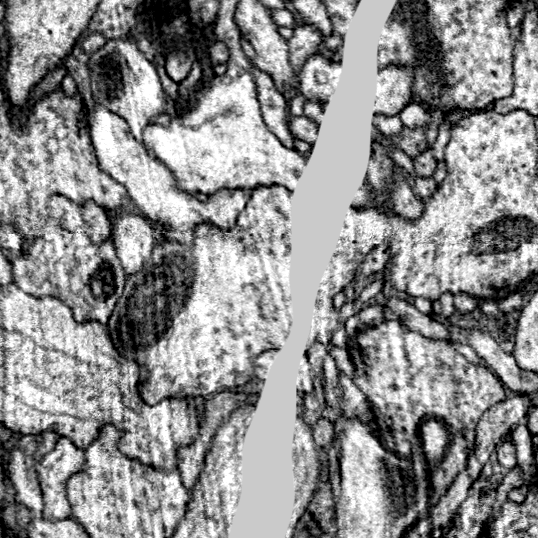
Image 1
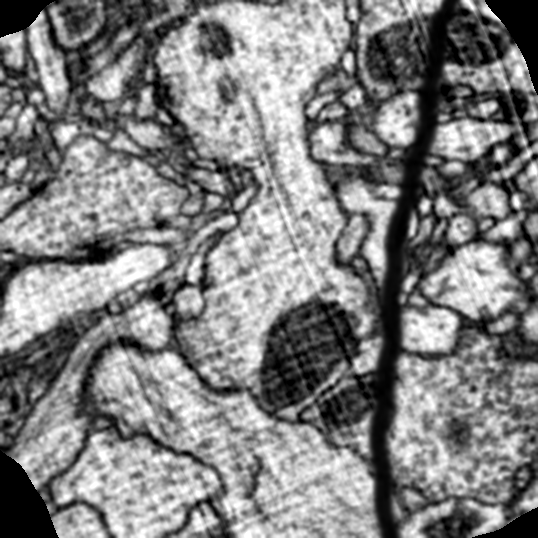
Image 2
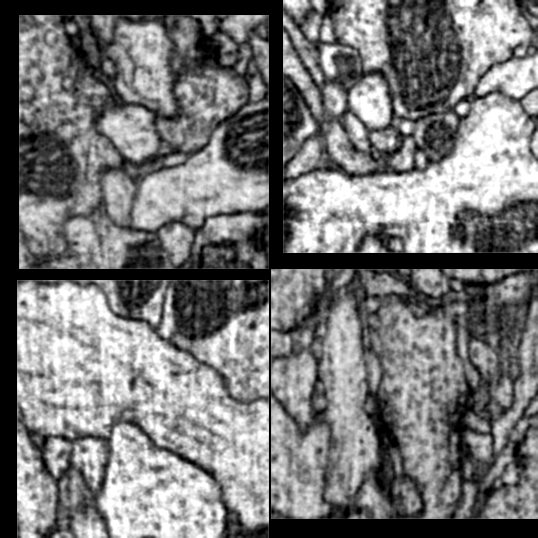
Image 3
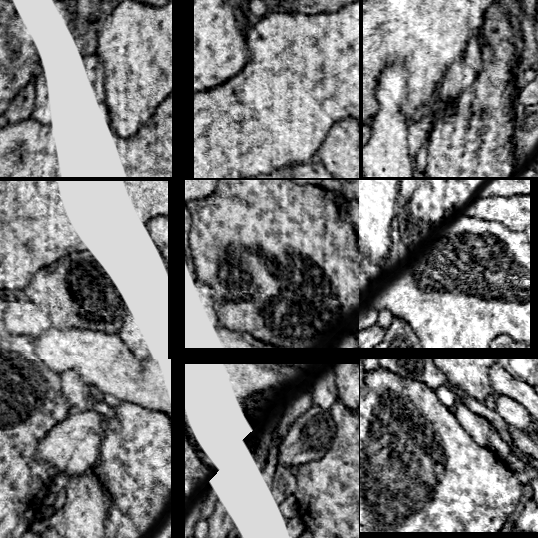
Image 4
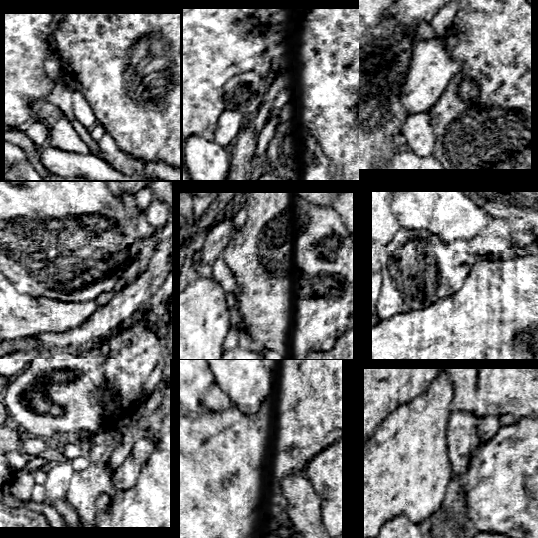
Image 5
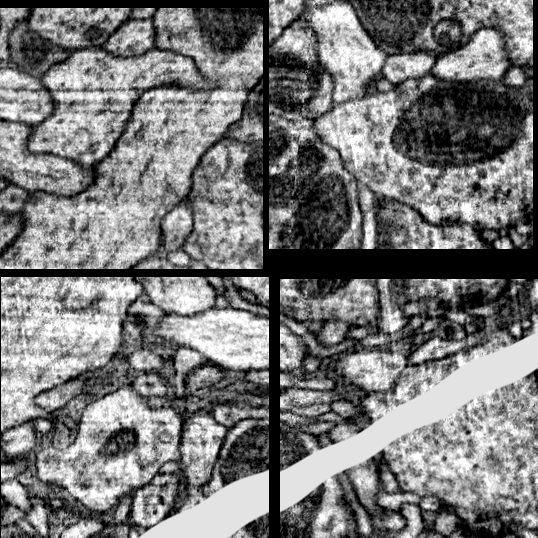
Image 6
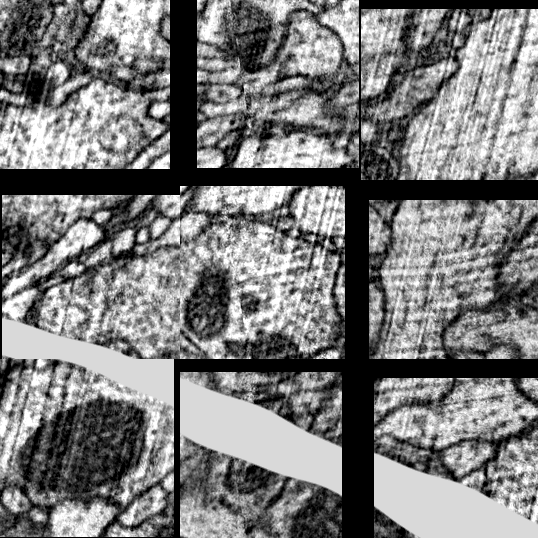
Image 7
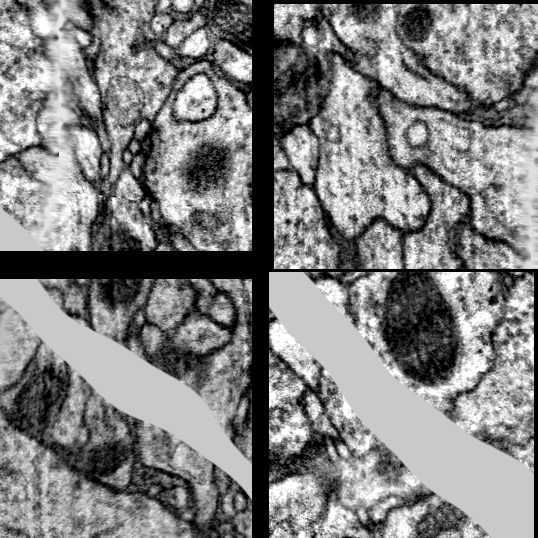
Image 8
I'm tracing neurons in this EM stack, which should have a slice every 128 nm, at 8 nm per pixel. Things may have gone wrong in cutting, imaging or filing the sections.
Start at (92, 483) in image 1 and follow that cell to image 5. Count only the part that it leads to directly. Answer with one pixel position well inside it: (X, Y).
(404, 468)

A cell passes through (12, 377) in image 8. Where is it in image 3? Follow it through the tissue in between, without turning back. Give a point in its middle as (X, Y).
(293, 380)

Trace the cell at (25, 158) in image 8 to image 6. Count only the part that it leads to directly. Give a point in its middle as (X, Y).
(332, 332)

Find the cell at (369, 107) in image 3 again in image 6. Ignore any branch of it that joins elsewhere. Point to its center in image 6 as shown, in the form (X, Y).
(379, 371)

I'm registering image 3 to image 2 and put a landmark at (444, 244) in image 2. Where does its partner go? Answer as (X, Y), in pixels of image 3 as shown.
(213, 90)

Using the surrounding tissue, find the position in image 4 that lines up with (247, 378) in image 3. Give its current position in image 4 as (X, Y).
(280, 167)

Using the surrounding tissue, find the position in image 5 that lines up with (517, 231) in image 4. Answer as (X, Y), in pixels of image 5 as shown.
(26, 293)

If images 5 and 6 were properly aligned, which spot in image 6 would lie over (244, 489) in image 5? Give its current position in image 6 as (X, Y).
(45, 283)

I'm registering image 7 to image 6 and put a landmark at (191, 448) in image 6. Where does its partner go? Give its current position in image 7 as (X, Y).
(318, 29)

